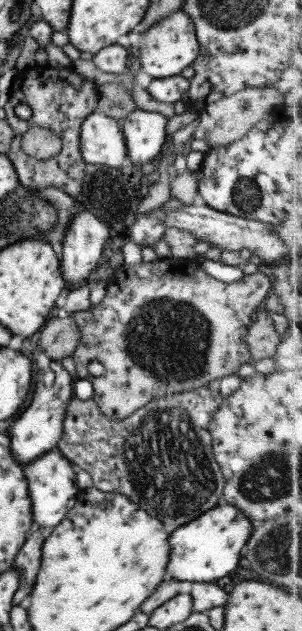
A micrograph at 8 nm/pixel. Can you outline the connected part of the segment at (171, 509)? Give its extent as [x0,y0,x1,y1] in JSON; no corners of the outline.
[55,384,224,533]

